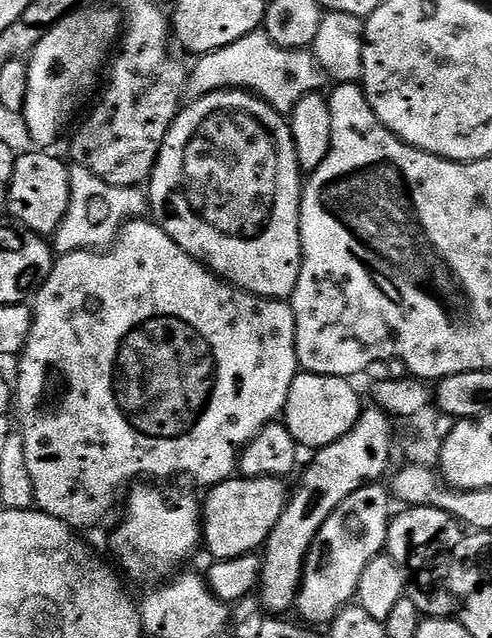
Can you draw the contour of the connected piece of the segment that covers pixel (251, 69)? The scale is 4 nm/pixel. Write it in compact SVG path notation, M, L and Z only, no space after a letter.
M264 32L248 34L227 48L202 54L187 74L187 94L196 100L220 90L247 90L257 95L280 114L292 115L303 96L324 91L327 77L312 49L288 50Z

